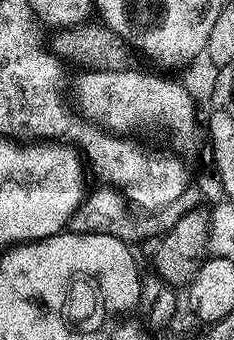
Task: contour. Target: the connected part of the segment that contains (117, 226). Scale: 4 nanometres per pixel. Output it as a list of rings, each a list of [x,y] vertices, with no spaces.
[[[100,185],[99,188],[92,190],[85,196],[83,203],[76,209],[71,217],[68,229],[71,233],[78,234],[108,234],[114,238],[122,239],[129,243],[138,243],[148,237],[155,237],[171,230],[171,227],[183,214],[201,206],[202,195],[194,185],[189,186],[178,199],[160,211],[150,211],[136,217],[132,211],[130,201],[122,191],[115,186]]]

